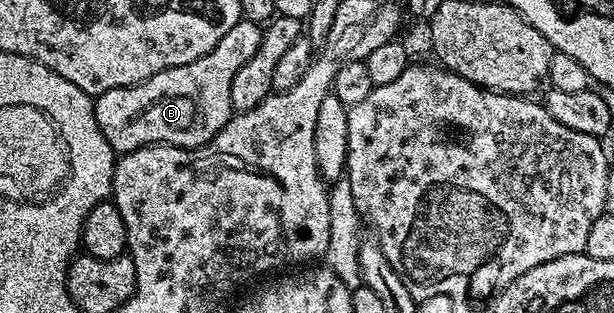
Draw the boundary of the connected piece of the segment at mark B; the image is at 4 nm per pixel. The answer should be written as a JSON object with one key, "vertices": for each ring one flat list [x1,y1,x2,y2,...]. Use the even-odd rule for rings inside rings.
{"vertices":[[241,18,237,24,230,26,230,30,226,30,226,34,222,34,218,46,214,46,214,50,210,50,202,58,177,68,163,68,161,72,146,78,140,84,106,90,101,96,95,97,96,121,106,142,110,142,112,151,123,154,145,148,147,144,173,144,175,148,201,148,204,144,212,143,213,138,223,130,226,122,234,115,230,102,230,82,234,82,234,74,238,74,238,69,245,62,250,62,254,50,258,50,261,31,261,25]]}

